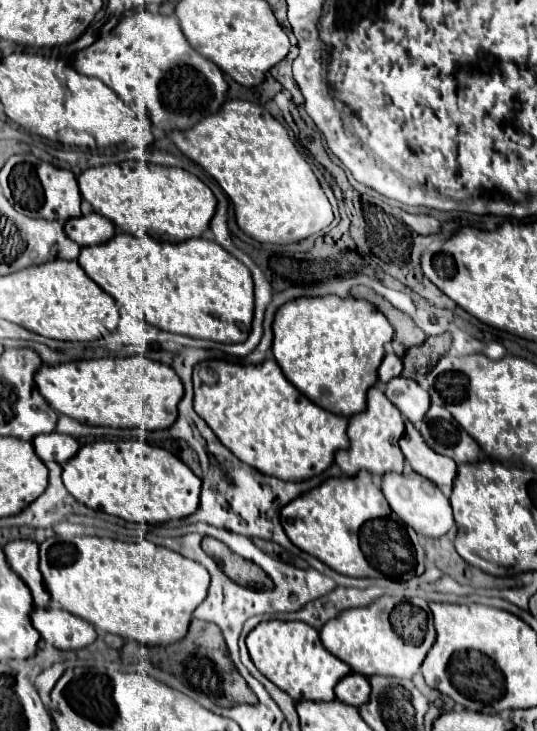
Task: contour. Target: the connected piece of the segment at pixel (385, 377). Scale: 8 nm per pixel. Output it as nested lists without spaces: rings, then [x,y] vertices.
[[[387,347],[385,359],[379,367],[379,385],[387,385],[393,377],[399,377],[403,371],[403,361],[391,351],[391,347]]]

